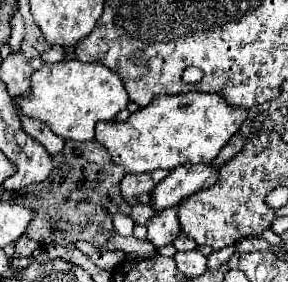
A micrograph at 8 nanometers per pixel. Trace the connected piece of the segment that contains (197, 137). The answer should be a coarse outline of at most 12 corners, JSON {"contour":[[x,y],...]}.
{"contour":[[217,93],[155,97],[97,123],[127,173],[211,163],[247,111]]}

